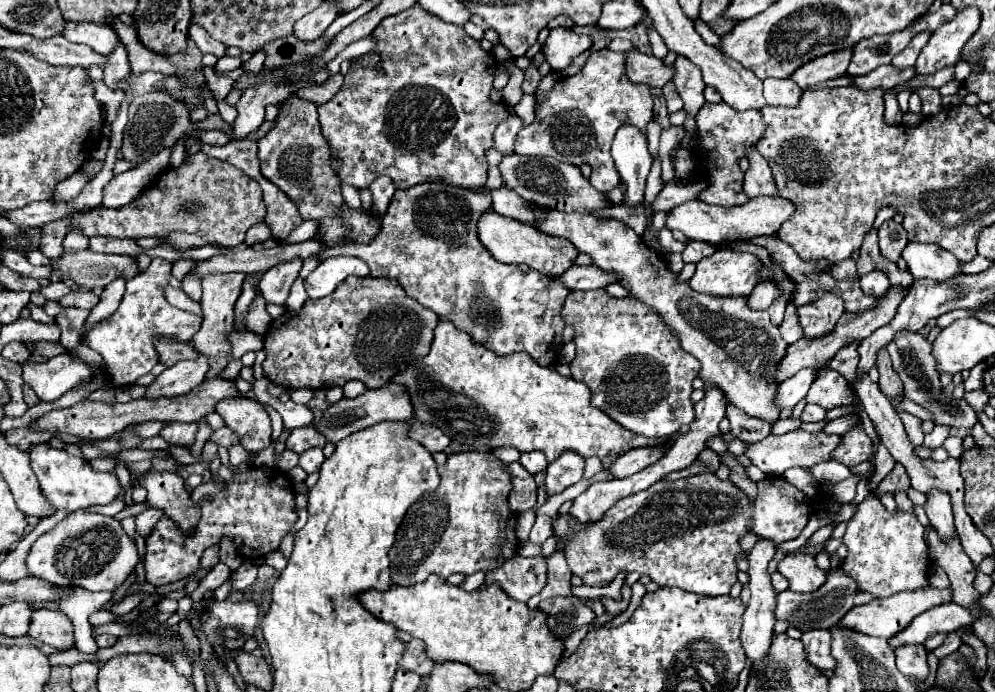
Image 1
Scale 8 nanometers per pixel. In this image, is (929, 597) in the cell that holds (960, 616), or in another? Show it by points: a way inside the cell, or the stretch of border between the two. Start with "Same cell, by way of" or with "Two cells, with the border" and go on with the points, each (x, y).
Two cells, with the border (889, 639), (905, 630), (916, 616), (923, 614), (926, 610), (953, 601)

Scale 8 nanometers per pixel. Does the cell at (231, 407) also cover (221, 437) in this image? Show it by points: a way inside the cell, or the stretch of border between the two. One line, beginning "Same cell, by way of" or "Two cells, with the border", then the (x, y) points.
Two cells, with the border (225, 425), (238, 435), (240, 443)

